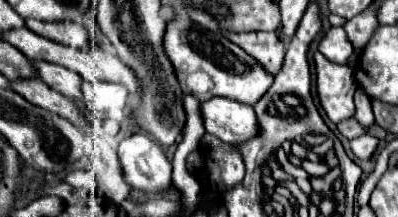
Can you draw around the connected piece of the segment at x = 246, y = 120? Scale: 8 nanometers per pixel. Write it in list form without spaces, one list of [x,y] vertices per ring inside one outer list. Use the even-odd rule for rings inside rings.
[[[214,98],[200,104],[204,130],[226,144],[246,142],[258,134],[258,120],[252,106],[238,104],[236,100]]]

